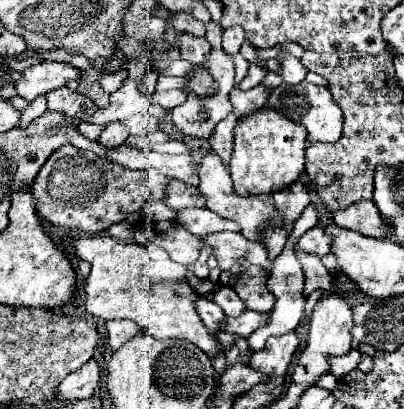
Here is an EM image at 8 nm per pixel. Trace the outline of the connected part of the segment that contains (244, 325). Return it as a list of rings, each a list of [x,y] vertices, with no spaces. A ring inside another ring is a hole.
[[[244,311],[240,317],[236,319],[230,319],[226,321],[226,331],[232,331],[236,335],[242,335],[242,337],[250,337],[256,329],[264,327],[270,319],[270,313],[254,313],[254,311]]]

